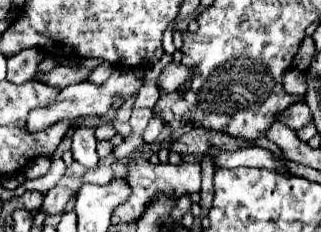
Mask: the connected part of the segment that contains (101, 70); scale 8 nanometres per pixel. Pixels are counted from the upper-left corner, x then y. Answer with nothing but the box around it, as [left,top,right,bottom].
[89,62,113,84]

